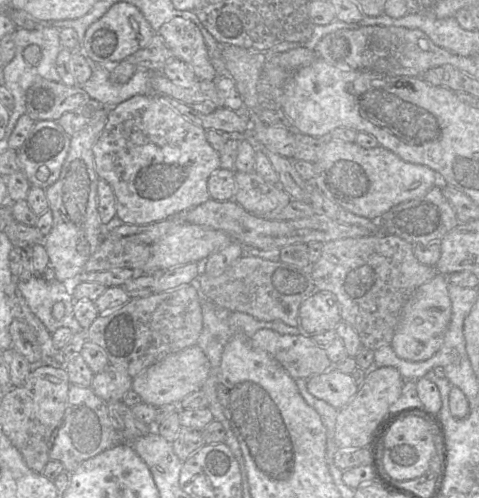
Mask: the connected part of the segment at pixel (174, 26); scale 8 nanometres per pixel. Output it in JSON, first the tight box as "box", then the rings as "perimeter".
{"box":[157,17,218,81],"perimeter":[[[174,17],[157,31],[172,51],[174,58],[184,61],[198,80],[213,81],[218,76],[199,28],[190,20]]]}

